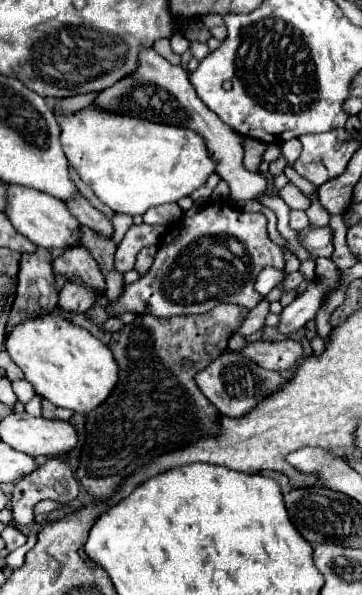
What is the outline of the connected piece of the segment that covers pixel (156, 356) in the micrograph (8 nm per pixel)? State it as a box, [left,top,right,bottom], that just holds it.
[75,305,247,501]

